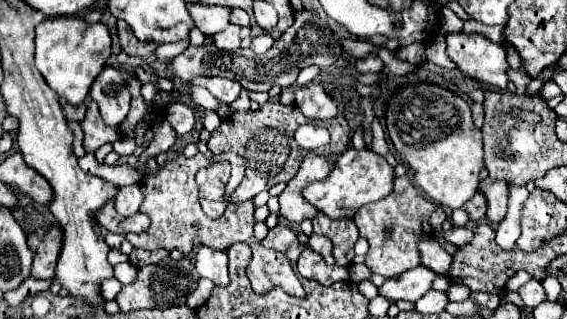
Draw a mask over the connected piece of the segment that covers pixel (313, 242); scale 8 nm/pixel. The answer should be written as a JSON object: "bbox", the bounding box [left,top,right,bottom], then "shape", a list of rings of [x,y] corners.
{"bbox":[307,234,335,266],"shape":[[[311,234],[311,236],[309,236],[307,246],[309,246],[309,248],[313,248],[315,252],[319,252],[319,254],[323,256],[323,260],[325,260],[329,266],[333,266],[333,264],[335,264],[335,260],[333,260],[333,244],[331,244],[331,240],[329,240],[329,238],[319,236],[319,234]]]}

